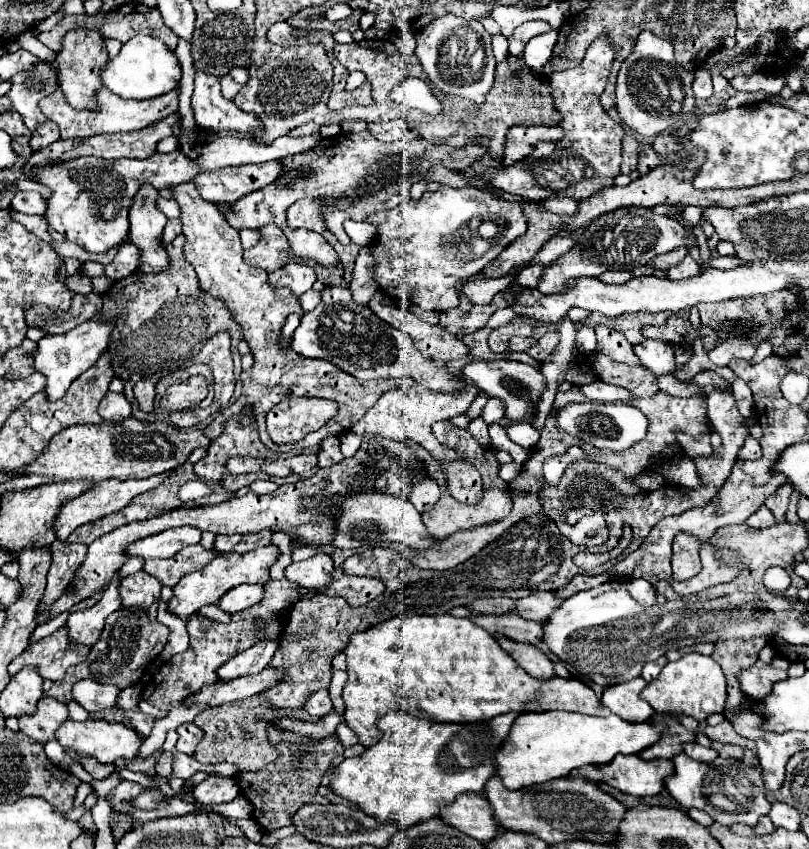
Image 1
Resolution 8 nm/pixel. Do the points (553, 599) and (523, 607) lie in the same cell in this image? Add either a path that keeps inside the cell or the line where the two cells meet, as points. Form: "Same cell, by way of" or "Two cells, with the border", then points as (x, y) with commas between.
Same cell, by way of (538, 604)

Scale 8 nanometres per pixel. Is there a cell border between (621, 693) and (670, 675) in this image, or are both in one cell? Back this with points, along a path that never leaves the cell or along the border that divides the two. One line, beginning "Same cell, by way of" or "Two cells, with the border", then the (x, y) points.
Two cells, with the border (648, 683), (647, 687), (641, 692), (640, 697), (643, 700), (646, 700), (655, 709), (657, 715)

